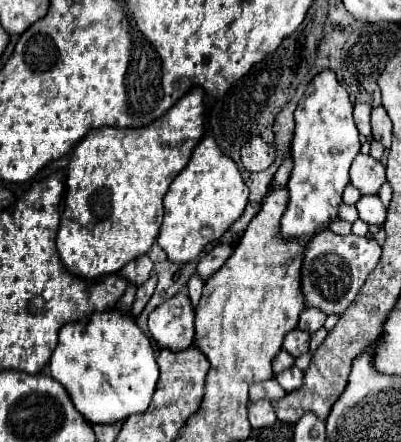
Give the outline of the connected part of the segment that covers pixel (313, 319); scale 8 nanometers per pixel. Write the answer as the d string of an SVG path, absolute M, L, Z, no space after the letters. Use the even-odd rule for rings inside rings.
M305 309L303 313L301 313L301 317L299 317L299 325L297 325L297 329L303 329L303 331L307 331L307 333L317 333L321 327L323 327L323 323L325 323L325 313L321 313L319 309Z

